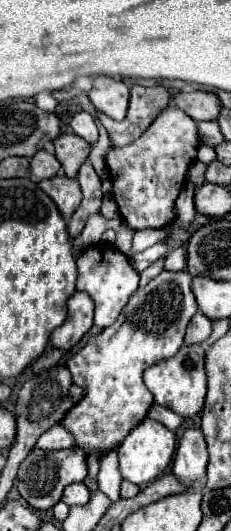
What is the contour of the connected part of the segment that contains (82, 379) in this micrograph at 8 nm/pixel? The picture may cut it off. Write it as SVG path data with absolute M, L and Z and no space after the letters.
M163 270L145 288L139 288L131 296L129 304L123 310L125 324L117 332L105 330L105 332L99 332L99 334L91 336L89 342L83 346L83 350L75 352L65 362L65 366L73 374L73 384L83 386L87 394L81 402L77 402L67 412L67 416L61 420L61 424L75 436L75 444L79 448L83 448L85 452L93 450L101 456L105 450L111 450L111 448L119 446L123 442L123 438L147 416L147 412L153 404L153 396L147 390L147 386L143 382L143 376L139 376L139 374L143 372L143 368L147 364L159 362L163 358L171 358L183 346L185 328L187 328L189 320L195 316L195 312L199 310L199 306L195 304L195 296L191 292L191 280L193 280L193 276L189 272Z

